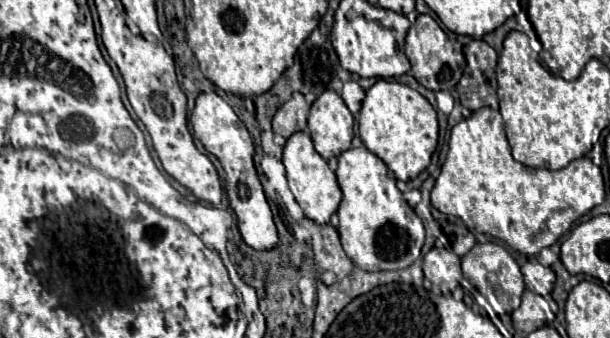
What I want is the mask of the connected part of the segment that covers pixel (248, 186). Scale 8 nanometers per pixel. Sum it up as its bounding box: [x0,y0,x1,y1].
[192,93,278,251]

